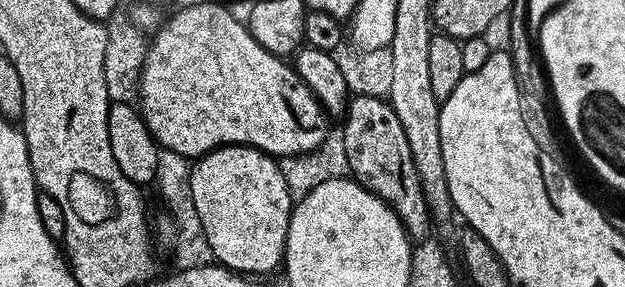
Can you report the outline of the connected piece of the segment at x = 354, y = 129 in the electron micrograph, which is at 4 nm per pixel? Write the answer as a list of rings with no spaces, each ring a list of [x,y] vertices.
[[[359,95],[348,99],[344,110],[345,127],[339,130],[347,154],[349,174],[377,198],[382,198],[393,209],[405,226],[410,239],[420,240],[430,233],[431,219],[421,191],[419,176],[412,162],[411,148],[407,145],[407,132],[395,116],[392,102],[384,97]]]

